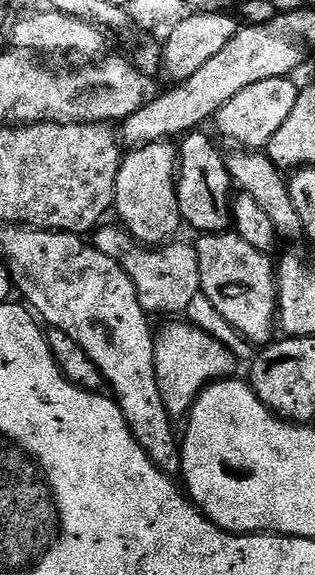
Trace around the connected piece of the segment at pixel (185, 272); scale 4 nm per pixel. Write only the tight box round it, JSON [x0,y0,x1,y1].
[94,223,201,315]

